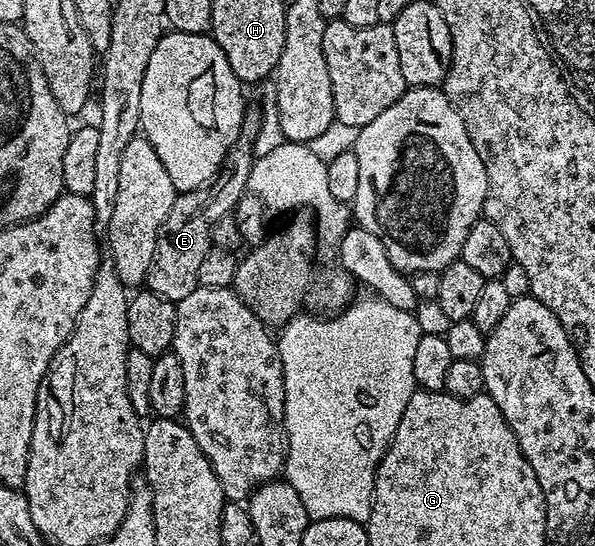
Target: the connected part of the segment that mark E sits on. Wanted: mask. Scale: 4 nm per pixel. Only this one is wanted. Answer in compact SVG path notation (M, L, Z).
M254 108L247 109L245 118L240 122L238 139L231 142L228 156L223 158L222 165L217 167L214 179L201 186L199 190L184 190L176 196L164 224L158 229L156 256L152 260L152 268L148 268L145 289L177 304L184 300L184 296L188 296L188 292L197 288L200 264L210 251L210 237L216 220L220 216L233 214L236 204L248 192L248 176L252 172L252 164L256 157L254 137L261 126L261 116Z

